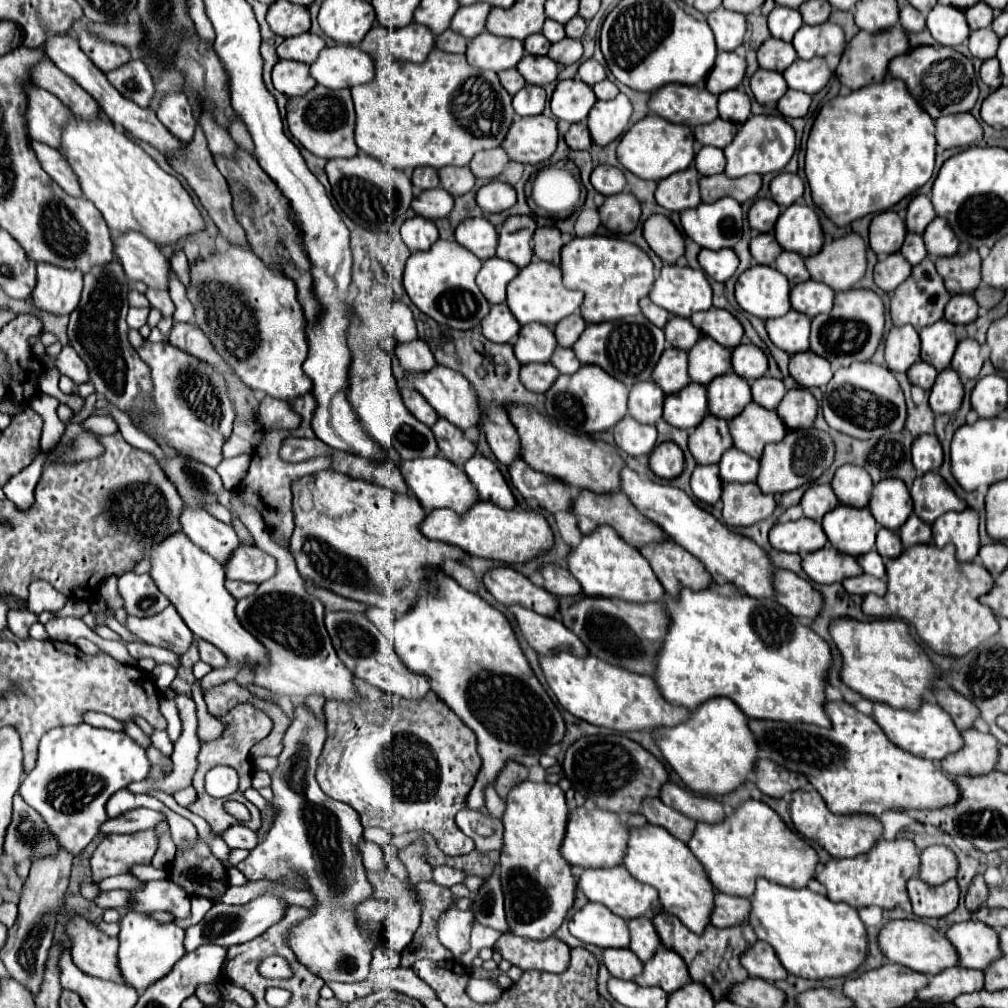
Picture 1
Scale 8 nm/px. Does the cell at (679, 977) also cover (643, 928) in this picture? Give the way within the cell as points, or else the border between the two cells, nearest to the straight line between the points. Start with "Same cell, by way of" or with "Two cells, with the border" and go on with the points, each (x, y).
Two cells, with the border (644, 962), (650, 961), (651, 957), (653, 957), (653, 955), (655, 954), (655, 951), (657, 951), (657, 949), (659, 948), (659, 945), (662, 944)

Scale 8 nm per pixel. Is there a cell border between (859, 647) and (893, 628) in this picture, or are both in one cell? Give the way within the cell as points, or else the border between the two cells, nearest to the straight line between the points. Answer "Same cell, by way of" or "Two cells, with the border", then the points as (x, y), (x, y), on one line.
Same cell, by way of (878, 630)

